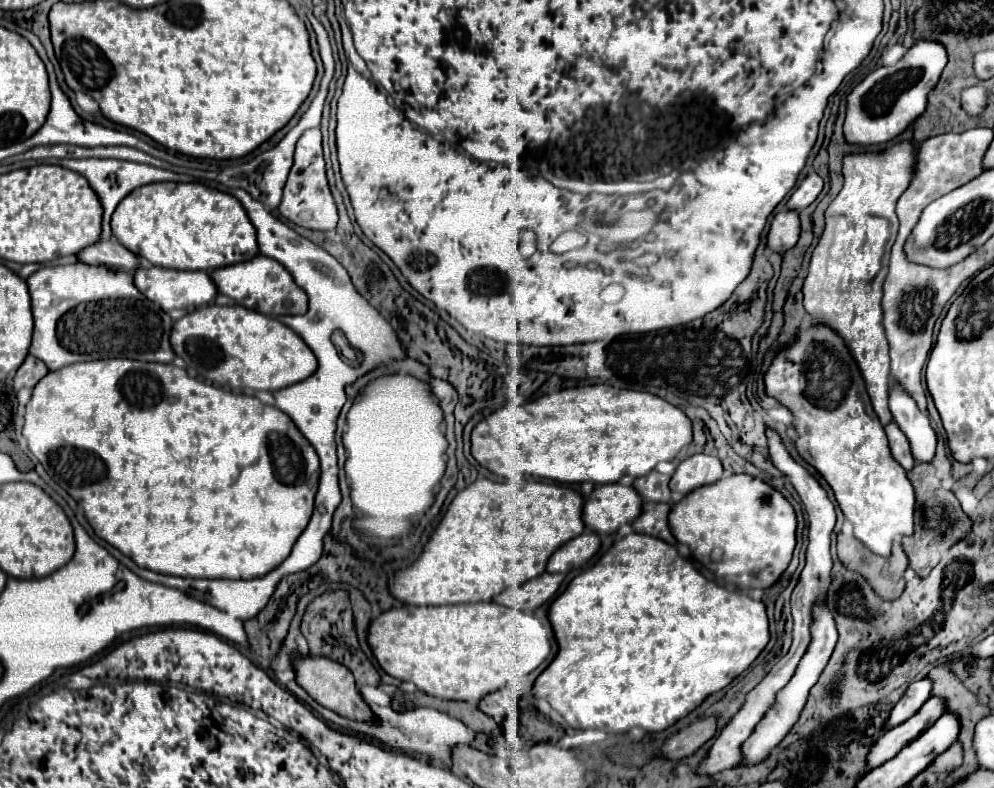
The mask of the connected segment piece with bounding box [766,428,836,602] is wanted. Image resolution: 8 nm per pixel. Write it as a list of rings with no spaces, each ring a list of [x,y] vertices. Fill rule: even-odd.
[[[766,430],[766,436],[768,436],[768,448],[770,448],[770,456],[772,456],[772,464],[788,476],[788,480],[792,482],[792,486],[796,488],[802,504],[806,506],[806,512],[808,512],[808,518],[810,518],[810,544],[808,544],[808,550],[806,550],[806,566],[800,574],[800,582],[798,586],[794,588],[792,592],[792,600],[820,600],[824,602],[826,600],[826,590],[830,586],[830,570],[832,570],[832,556],[830,556],[830,534],[832,534],[832,528],[836,524],[836,514],[834,514],[834,504],[830,502],[826,490],[820,486],[820,482],[808,472],[804,470],[804,466],[800,466],[788,452],[786,448],[782,446],[780,442],[780,436],[774,432],[774,430]]]

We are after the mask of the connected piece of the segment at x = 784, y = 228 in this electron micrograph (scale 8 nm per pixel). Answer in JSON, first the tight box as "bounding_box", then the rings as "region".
{"bounding_box":[766,210,800,254],"region":[[[782,210],[774,216],[768,236],[766,236],[766,248],[770,252],[784,254],[792,246],[796,246],[800,236],[800,218],[794,210]]]}

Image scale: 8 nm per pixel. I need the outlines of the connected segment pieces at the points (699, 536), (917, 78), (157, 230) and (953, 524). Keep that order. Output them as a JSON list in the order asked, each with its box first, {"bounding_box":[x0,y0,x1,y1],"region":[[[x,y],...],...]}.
[{"bounding_box":[668,474,796,590],"region":[[[734,474],[728,478],[720,478],[716,484],[690,492],[680,502],[672,504],[668,522],[676,540],[680,544],[686,544],[690,548],[692,558],[702,562],[716,576],[718,582],[730,582],[742,590],[770,588],[788,568],[796,546],[796,514],[792,504],[770,484],[750,474]]]},{"bounding_box":[844,42,946,146],"region":[[[914,42],[894,66],[870,72],[848,96],[844,140],[852,146],[878,146],[900,136],[926,112],[928,92],[938,84],[946,66],[946,50],[938,42]]]},{"bounding_box":[112,182,258,272],"region":[[[160,182],[136,188],[112,214],[112,234],[136,256],[174,270],[210,272],[258,254],[256,230],[242,204],[234,196],[204,184]]]},{"bounding_box":[902,464,972,576],"region":[[[916,464],[912,468],[912,472],[908,472],[908,478],[916,492],[916,514],[914,514],[914,534],[908,538],[902,538],[902,546],[910,560],[910,568],[918,576],[928,576],[930,570],[940,562],[940,556],[952,544],[956,544],[960,538],[964,538],[972,528],[972,522],[962,512],[956,496],[950,490],[944,490],[938,484],[934,484],[932,480],[928,480],[924,476],[926,470],[930,470],[930,464]]]}]

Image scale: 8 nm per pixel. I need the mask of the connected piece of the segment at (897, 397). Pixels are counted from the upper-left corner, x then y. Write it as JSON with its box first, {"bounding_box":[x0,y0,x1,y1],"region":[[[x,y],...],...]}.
{"bounding_box":[890,380,936,462],"region":[[[892,380],[890,388],[890,412],[900,426],[900,430],[910,440],[912,456],[916,462],[932,462],[936,452],[936,434],[930,426],[930,420],[926,414],[922,414],[916,406],[916,400],[908,396],[900,382]]]}

